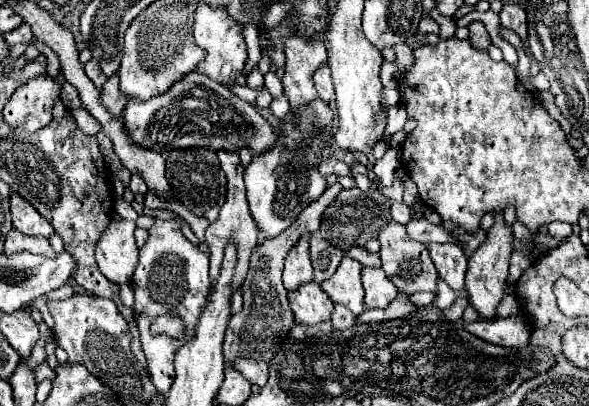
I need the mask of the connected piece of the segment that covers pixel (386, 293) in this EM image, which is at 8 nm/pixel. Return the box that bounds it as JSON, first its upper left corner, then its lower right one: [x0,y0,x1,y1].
[361,267,397,307]

